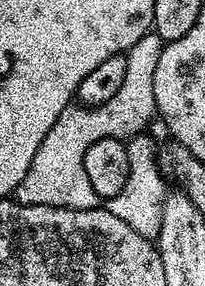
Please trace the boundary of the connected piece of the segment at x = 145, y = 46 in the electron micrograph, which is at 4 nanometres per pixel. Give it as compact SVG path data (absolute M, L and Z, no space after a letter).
M153 31L146 33L126 54L125 83L121 83L121 91L117 91L109 103L90 107L72 103L65 111L61 111L61 115L57 115L57 123L53 123L53 127L49 127L49 135L45 135L45 139L51 141L51 201L46 201L43 204L45 207L100 208L101 198L89 184L89 175L85 175L85 153L89 147L93 147L93 143L97 143L97 139L134 137L144 132L151 120L156 120L153 79L164 44Z

